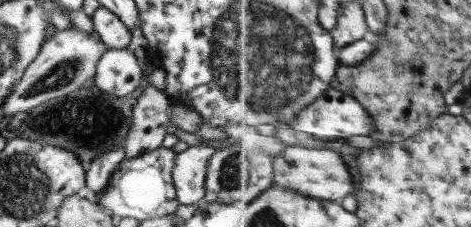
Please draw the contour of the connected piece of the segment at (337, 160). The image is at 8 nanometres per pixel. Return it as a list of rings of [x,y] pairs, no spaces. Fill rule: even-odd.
[[[291,146],[285,148],[274,158],[275,184],[294,191],[295,193],[314,197],[319,200],[340,201],[345,197],[353,196],[353,176],[347,170],[345,161],[340,152],[329,149],[307,148]]]

